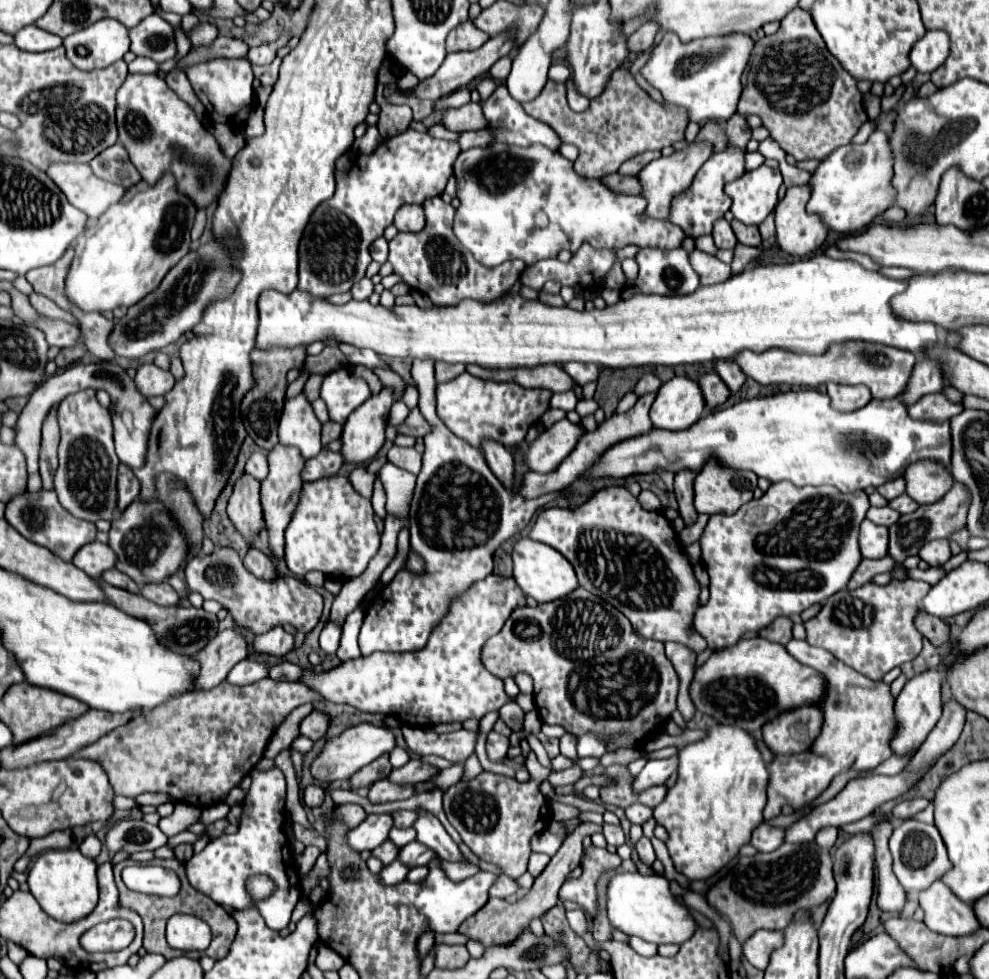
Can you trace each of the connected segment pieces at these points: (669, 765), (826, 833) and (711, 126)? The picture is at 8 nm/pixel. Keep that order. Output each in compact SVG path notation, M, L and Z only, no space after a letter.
M672 756L672 758L666 758L666 760L650 760L646 762L646 766L642 768L642 772L638 776L634 776L632 780L632 790L636 794L644 792L646 788L652 788L652 786L658 786L658 784L664 784L668 780L668 776L672 772L676 772L678 768L678 756Z
M826 827L820 829L817 833L815 842L822 848L830 850L838 837L838 829L835 827Z
M706 122L706 124L702 124L702 128L700 128L694 142L710 142L712 152L722 152L726 148L724 128L720 124L716 124L716 122Z

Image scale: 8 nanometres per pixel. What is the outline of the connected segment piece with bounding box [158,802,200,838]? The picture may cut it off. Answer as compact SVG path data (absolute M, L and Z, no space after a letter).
M176 802L176 808L170 816L162 818L158 822L160 830L164 830L164 834L170 838L170 836L176 836L178 832L186 830L190 824L198 822L200 818L200 808L196 806L190 806L190 804L184 804L184 802Z

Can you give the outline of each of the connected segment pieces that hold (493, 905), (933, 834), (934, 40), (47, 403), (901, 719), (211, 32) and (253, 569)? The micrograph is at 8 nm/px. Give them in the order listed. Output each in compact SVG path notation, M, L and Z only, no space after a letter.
M584 822L584 824L576 826L574 832L562 842L560 850L552 856L552 860L550 860L548 866L542 870L542 874L536 878L534 886L530 888L530 892L528 892L524 898L520 898L520 900L514 902L514 904L510 904L510 902L506 902L506 900L502 900L502 898L490 898L490 900L486 902L486 906L478 910L478 914L474 914L472 918L468 918L468 920L460 926L458 932L464 934L464 936L468 936L470 940L476 940L476 942L484 944L484 946L506 946L506 944L512 944L512 942L530 926L532 918L542 918L550 908L556 906L560 886L564 884L566 876L568 876L568 874L580 864L580 860L582 860L582 854L584 854L582 840L584 840L584 836L590 836L590 834L594 834L594 832L600 832L600 830L602 830L602 826L592 824L592 822Z
M906 820L894 828L890 838L890 852L894 858L894 874L906 892L920 892L928 888L934 880L952 868L938 828L918 820Z
M942 30L926 32L910 52L910 64L916 72L934 72L948 58L948 36Z
M102 362L102 364L74 364L68 366L66 370L50 376L36 392L32 392L28 404L24 406L22 414L18 416L16 424L16 446L26 456L28 464L28 474L38 472L38 454L40 454L40 430L42 422L46 420L48 412L68 394L74 394L84 388L94 388L94 390L106 390L112 400L116 402L116 414L118 420L114 420L114 442L116 442L116 454L122 464L136 468L144 464L144 454L146 454L146 442L148 442L148 430L152 424L152 418L156 416L156 410L146 402L142 394L136 394L134 380L128 378L124 368L120 368L114 362Z
M928 670L924 674L914 676L912 680L908 680L906 686L902 688L900 696L894 702L896 728L894 728L894 734L892 734L892 740L890 740L894 756L906 756L906 754L914 752L924 742L924 738L932 730L932 726L936 726L940 714L942 714L940 676L936 674L936 670Z
M200 24L192 34L190 34L190 42L192 42L192 46L206 46L206 44L210 44L214 38L216 38L216 28L214 26L210 26L210 24Z
M258 548L248 550L248 554L244 558L244 566L250 574L254 574L256 578L262 578L262 580L272 580L276 576L272 560Z

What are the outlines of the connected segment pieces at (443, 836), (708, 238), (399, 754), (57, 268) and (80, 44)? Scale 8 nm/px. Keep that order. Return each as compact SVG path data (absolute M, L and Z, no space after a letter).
M416 810L416 814L418 814L418 818L414 820L412 828L416 830L416 840L420 844L434 850L442 860L450 860L450 862L464 860L456 842L450 838L450 834L444 830L444 826L440 824L440 820L434 814L430 814L426 810Z
M704 235L696 238L695 246L697 249L711 255L716 255L716 252L718 251L718 248L716 248L712 235Z
M396 748L396 750L390 754L390 764L392 764L392 768L404 766L408 760L410 760L410 754L408 754L404 748Z
M72 248L68 250L68 254L64 254L64 258L60 258L60 262L52 264L52 266L44 266L40 270L30 270L26 280L34 286L34 292L48 296L50 300L54 300L60 308L64 304L64 278L68 274L68 266L72 262Z
M104 18L88 26L88 30L68 36L64 40L64 48L68 60L76 68L96 70L122 60L122 56L130 50L130 38L128 30L120 22Z

